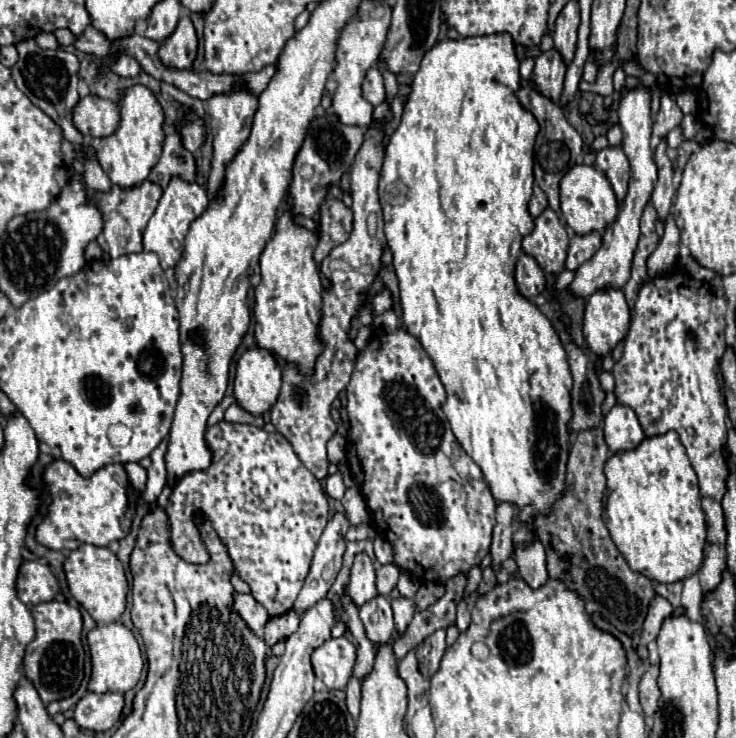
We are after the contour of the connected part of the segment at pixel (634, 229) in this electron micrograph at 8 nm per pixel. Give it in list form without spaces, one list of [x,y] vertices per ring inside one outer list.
[[[638,84],[634,90],[628,90],[620,104],[618,104],[618,120],[620,120],[620,128],[624,134],[622,140],[622,150],[626,152],[628,160],[630,160],[630,182],[628,182],[628,192],[624,196],[624,200],[620,202],[620,212],[616,216],[616,220],[606,226],[604,234],[602,234],[602,246],[600,250],[588,260],[584,262],[578,270],[576,270],[576,278],[570,286],[570,290],[576,296],[588,298],[592,296],[596,290],[600,288],[622,288],[628,278],[630,278],[630,264],[632,264],[632,256],[636,250],[636,242],[640,236],[640,216],[644,206],[650,200],[654,182],[656,182],[656,164],[652,160],[652,148],[650,148],[650,136],[652,136],[652,112],[650,112],[650,92],[646,86]]]

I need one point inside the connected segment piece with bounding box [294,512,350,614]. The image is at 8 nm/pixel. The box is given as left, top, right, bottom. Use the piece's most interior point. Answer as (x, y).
(327, 560)

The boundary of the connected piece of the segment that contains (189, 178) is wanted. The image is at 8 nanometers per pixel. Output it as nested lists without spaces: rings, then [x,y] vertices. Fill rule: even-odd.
[[[172,132],[166,136],[160,160],[152,168],[152,174],[148,178],[150,178],[150,182],[156,182],[162,188],[166,188],[172,176],[180,176],[186,182],[194,182],[194,172],[196,172],[194,154],[190,154],[182,146],[178,132]]]

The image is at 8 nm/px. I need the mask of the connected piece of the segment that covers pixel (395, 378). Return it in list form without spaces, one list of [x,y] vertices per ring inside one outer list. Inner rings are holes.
[[[404,328],[372,338],[366,350],[356,358],[346,392],[350,418],[348,464],[368,500],[370,516],[378,534],[392,544],[394,562],[420,582],[440,584],[458,572],[468,572],[472,566],[480,564],[490,550],[492,528],[496,524],[496,500],[482,470],[472,458],[468,458],[450,430],[448,418],[442,412],[446,390],[422,344]],[[386,416],[392,420],[396,432],[386,432]]]

